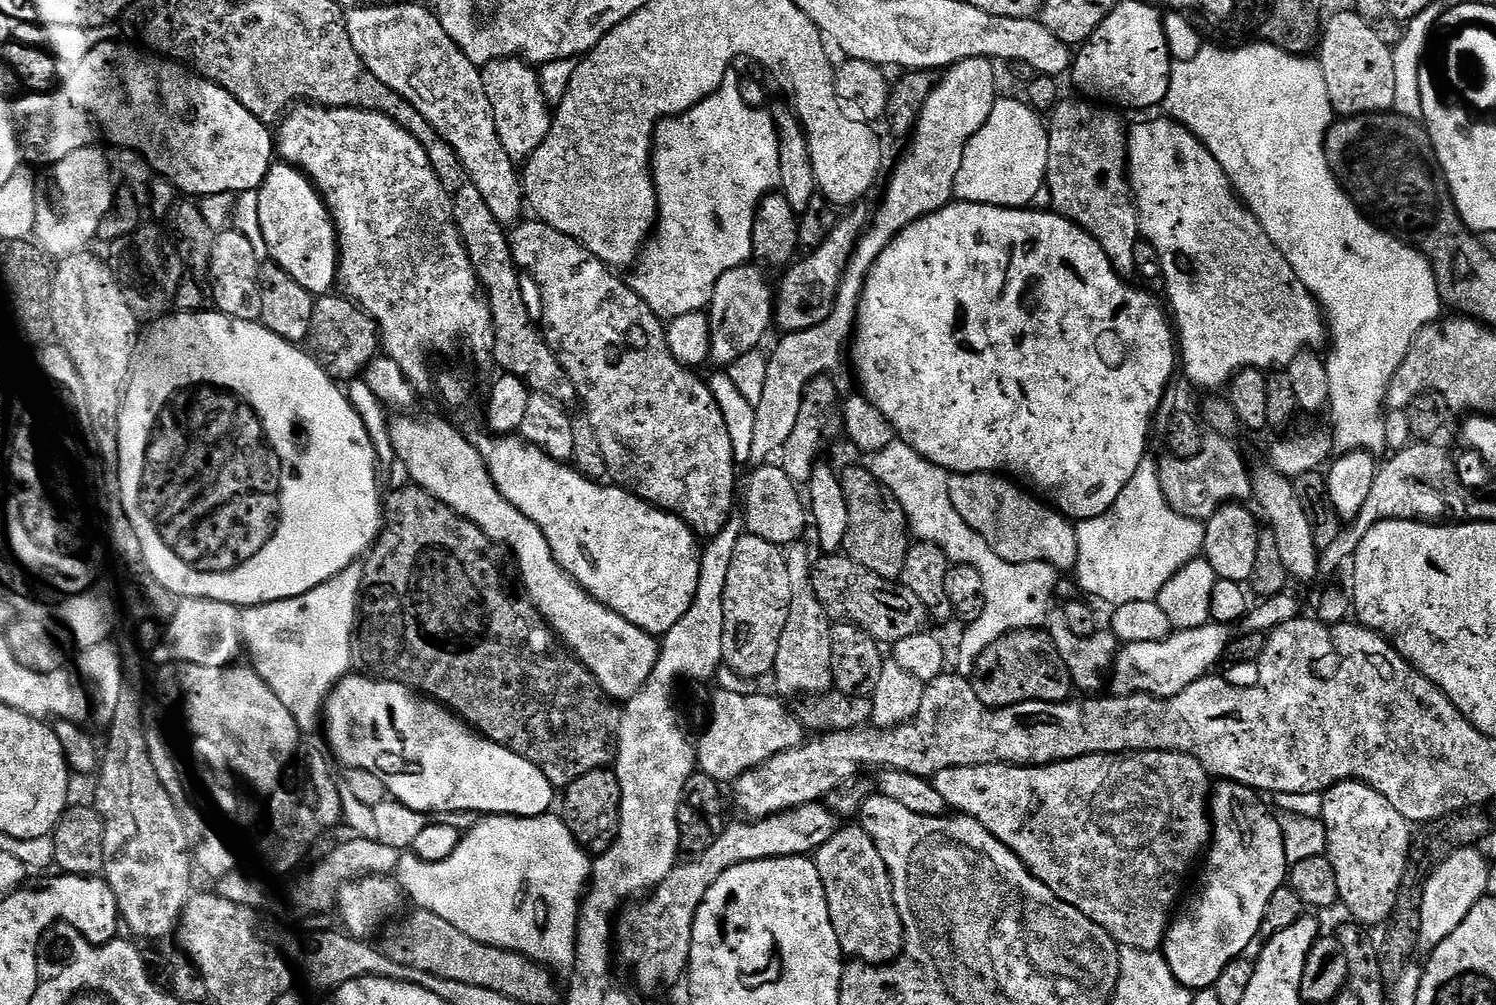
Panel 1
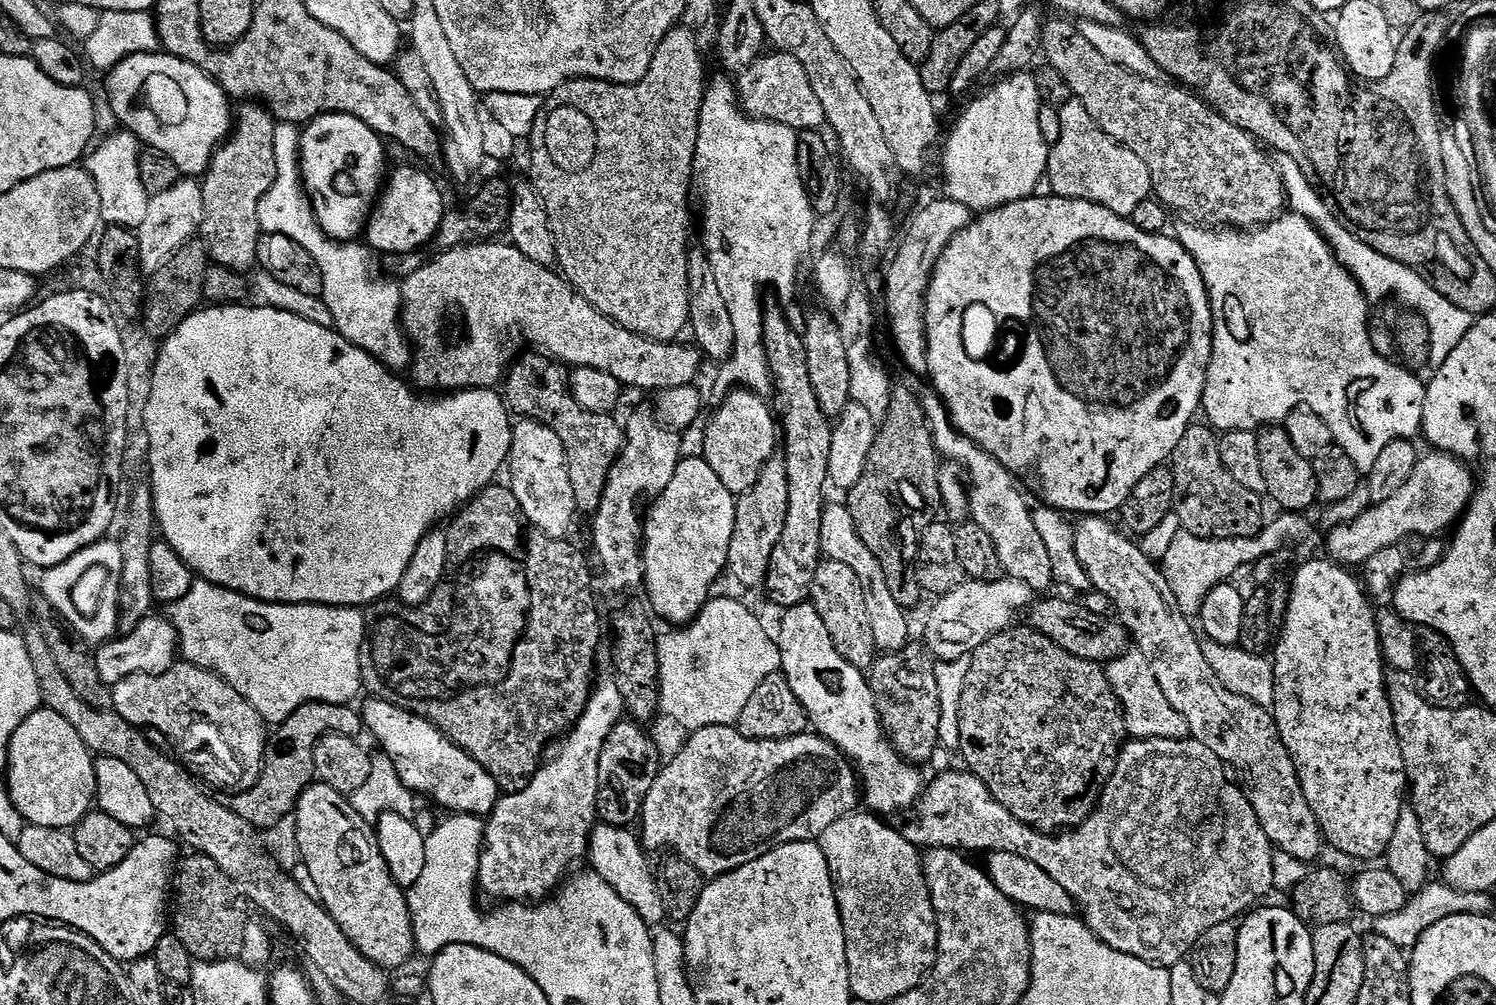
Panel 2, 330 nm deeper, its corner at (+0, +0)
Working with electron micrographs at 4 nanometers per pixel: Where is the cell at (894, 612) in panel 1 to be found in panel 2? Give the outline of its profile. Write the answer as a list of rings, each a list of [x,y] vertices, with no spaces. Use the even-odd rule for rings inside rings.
[[[1051,596],[1037,599],[1027,609],[1027,627],[1038,634],[1046,634],[1050,642],[1058,642],[1058,646],[1074,654],[1074,658],[1089,660],[1101,666],[1107,665],[1109,660],[1116,660],[1122,653],[1129,651],[1130,635],[1119,619],[1092,614],[1076,600],[1063,600],[1060,596]],[[1048,598],[1049,600],[1044,600]]]

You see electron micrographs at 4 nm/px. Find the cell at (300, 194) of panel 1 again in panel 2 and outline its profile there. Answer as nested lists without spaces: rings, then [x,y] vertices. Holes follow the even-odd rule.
[[[331,112],[325,116],[319,116],[316,120],[310,120],[303,125],[300,133],[300,178],[304,182],[304,191],[308,193],[308,200],[312,204],[312,209],[316,215],[318,226],[323,230],[331,240],[339,240],[341,242],[352,242],[357,239],[365,231],[368,226],[368,219],[372,213],[372,209],[382,192],[382,185],[386,180],[386,170],[384,172],[384,152],[386,156],[386,144],[380,135],[374,130],[370,130],[370,126],[366,126],[366,122],[362,122],[358,118],[354,118],[350,114],[342,114],[341,112]]]

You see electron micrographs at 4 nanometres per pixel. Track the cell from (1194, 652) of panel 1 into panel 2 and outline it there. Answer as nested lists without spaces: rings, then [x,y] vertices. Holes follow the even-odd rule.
[[[1449,452],[1429,453],[1419,457],[1409,480],[1393,497],[1373,503],[1360,517],[1327,533],[1327,555],[1331,559],[1345,566],[1362,566],[1386,546],[1400,544],[1407,536],[1439,537],[1444,534],[1440,532],[1447,533],[1463,517],[1478,487],[1473,469]]]

